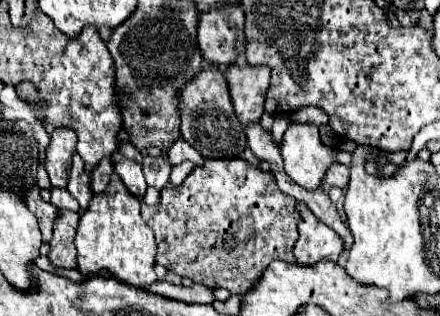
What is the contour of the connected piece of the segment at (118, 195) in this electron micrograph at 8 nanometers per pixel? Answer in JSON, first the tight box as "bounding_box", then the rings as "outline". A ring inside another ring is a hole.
{"bounding_box":[75,174,157,286],"outline":[[[117,174],[111,176],[111,182],[107,184],[105,192],[95,194],[89,202],[89,208],[83,212],[77,234],[75,234],[75,246],[77,246],[77,270],[83,274],[95,274],[99,270],[109,270],[115,274],[117,280],[123,280],[131,286],[147,286],[157,280],[155,276],[155,252],[157,244],[153,238],[153,230],[143,222],[139,214],[141,200],[125,188],[121,178]]]}

